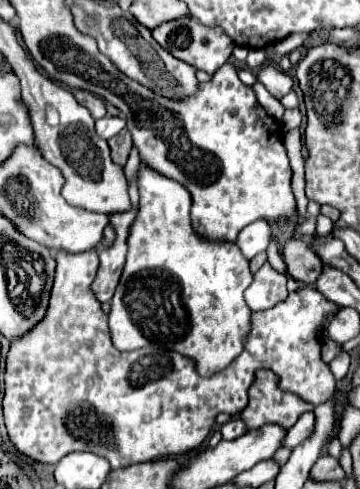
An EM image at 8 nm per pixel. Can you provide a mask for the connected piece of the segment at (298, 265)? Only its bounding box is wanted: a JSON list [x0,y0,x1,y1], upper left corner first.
[284,239,322,285]

